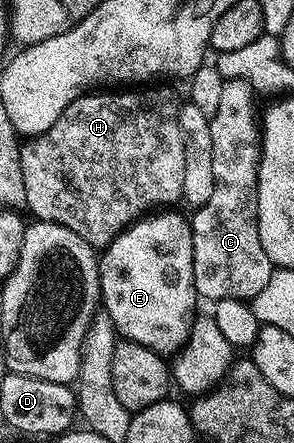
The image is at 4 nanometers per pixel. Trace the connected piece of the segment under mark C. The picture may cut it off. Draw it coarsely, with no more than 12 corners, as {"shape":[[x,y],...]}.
{"shape":[[248,81],[209,118],[211,199],[192,214],[198,298],[271,279],[257,226],[262,126]]}

